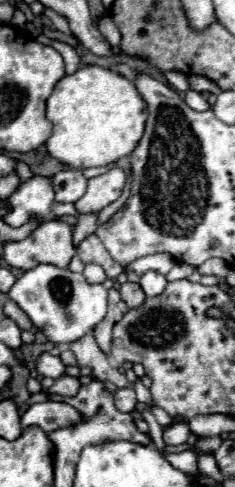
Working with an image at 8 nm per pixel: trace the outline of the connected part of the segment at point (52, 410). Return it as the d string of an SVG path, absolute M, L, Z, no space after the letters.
M54 400L32 404L22 416L22 428L38 424L48 434L58 428L68 428L78 422L82 422L82 414L76 408L72 408L66 402L54 402Z

